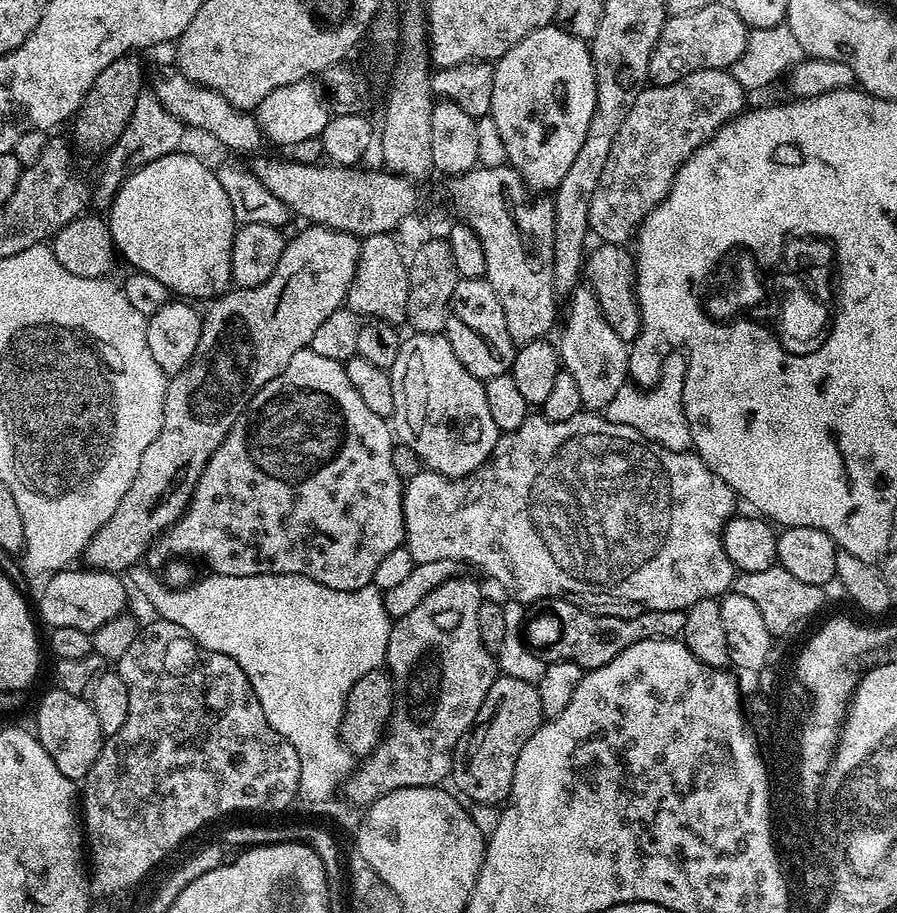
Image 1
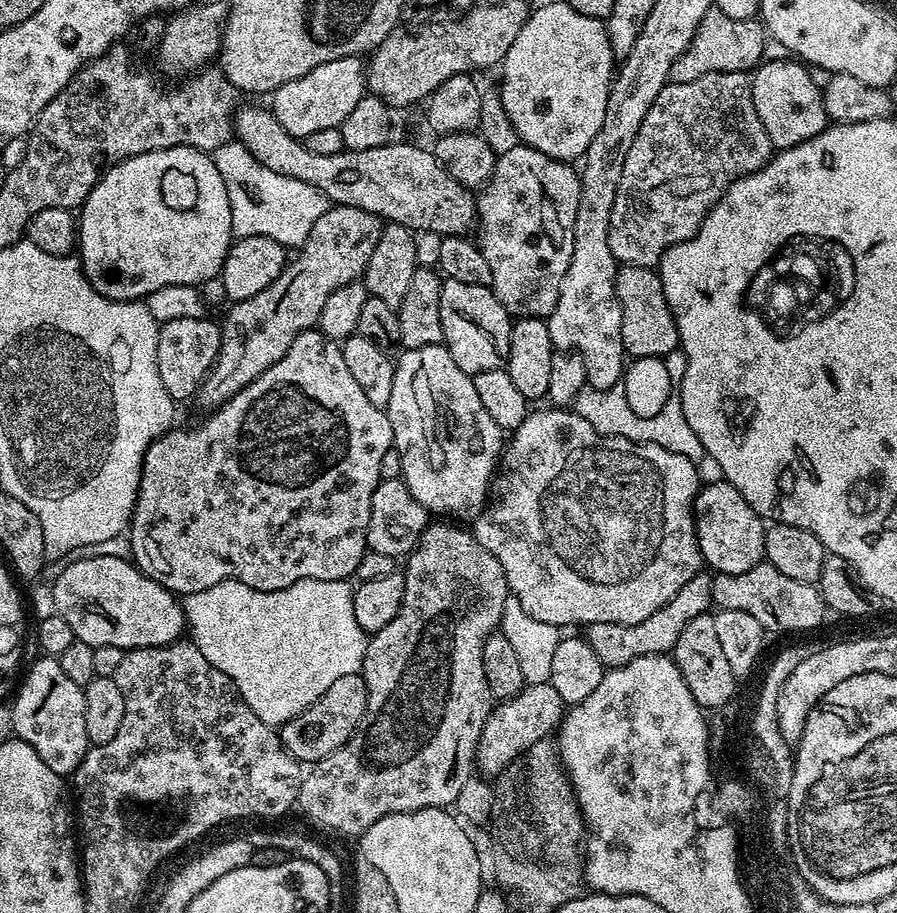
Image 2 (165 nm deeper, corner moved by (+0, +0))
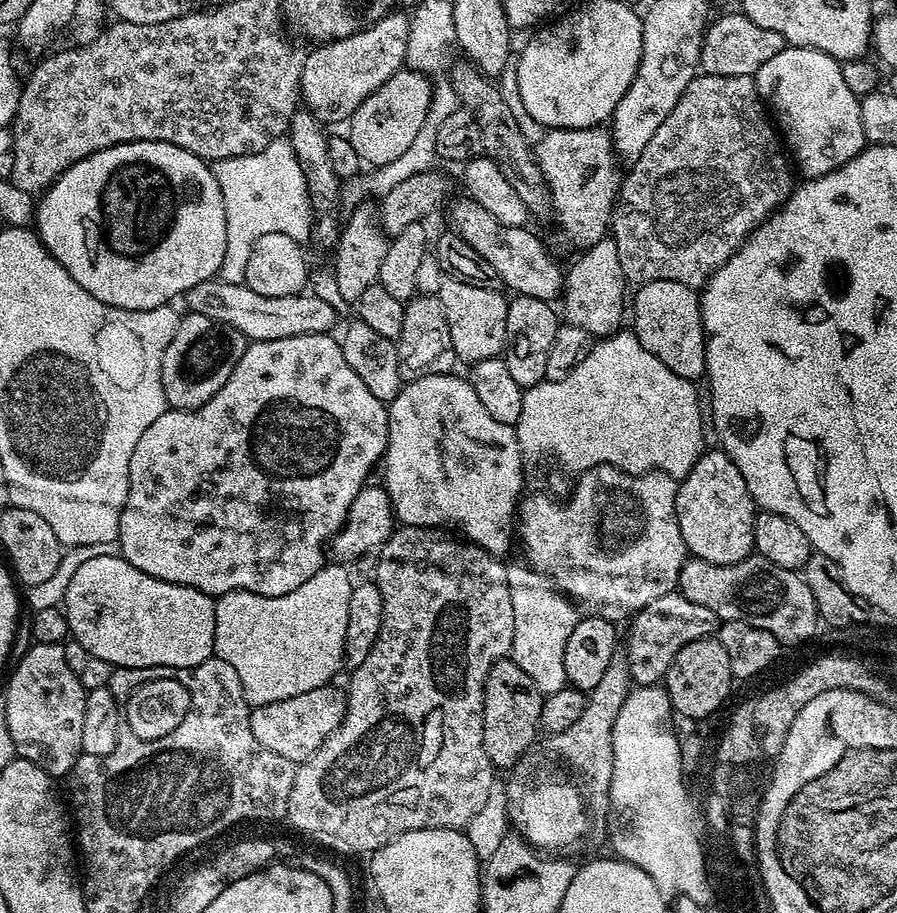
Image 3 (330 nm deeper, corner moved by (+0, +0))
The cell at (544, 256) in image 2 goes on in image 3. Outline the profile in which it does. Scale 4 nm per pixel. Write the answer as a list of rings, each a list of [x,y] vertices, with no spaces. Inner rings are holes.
[[[604,126],[553,128],[545,131],[534,151],[550,189],[551,211],[556,211],[556,224],[564,231],[565,238],[576,250],[605,239],[610,232],[612,213],[622,183],[611,131]]]

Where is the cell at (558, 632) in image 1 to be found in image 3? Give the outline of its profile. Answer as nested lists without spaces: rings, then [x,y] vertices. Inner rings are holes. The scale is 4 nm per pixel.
[[[678,590],[650,602],[647,608],[635,613],[631,620],[632,629],[628,632],[626,645],[628,669],[633,681],[640,686],[659,685],[668,673],[670,662],[674,662],[674,654],[678,654],[682,646],[690,646],[690,642],[712,636],[718,628],[714,610],[692,602]]]

